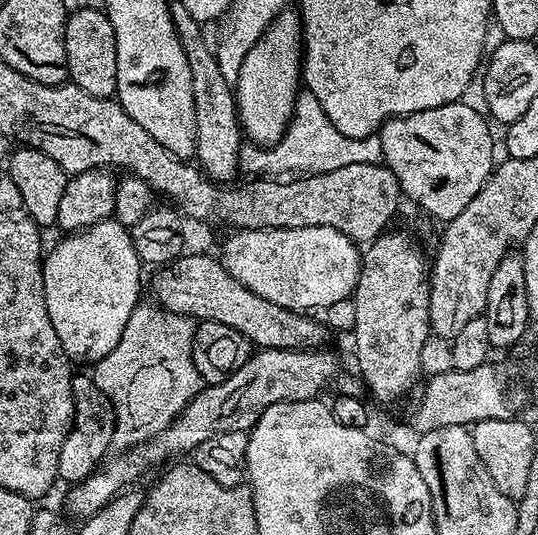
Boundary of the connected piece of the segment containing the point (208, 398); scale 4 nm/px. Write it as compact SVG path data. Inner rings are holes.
M262 348L254 351L221 384L202 387L191 398L187 407L170 422L161 433L135 448L110 455L89 477L72 485L69 491L69 508L80 518L94 516L122 492L126 491L152 464L164 465L168 456L181 458L191 454L199 442L215 434L227 434L227 430L249 432L257 425L258 418L268 408L281 400L312 400L320 397L328 384L332 385L339 375L337 356L326 350L307 348Z

